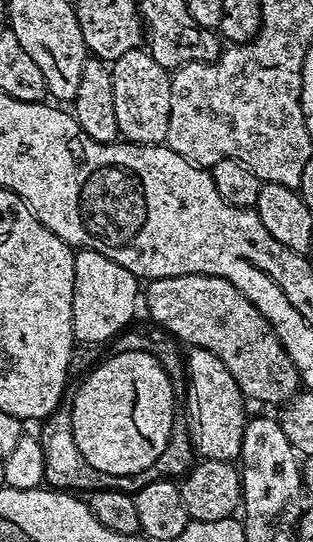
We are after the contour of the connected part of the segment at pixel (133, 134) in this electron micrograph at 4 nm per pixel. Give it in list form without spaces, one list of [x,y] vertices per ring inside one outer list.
[[[147,49],[131,50],[114,59],[110,66],[112,83],[114,84],[114,113],[118,115],[120,138],[129,142],[136,142],[139,146],[158,146],[168,137],[170,128],[170,84],[172,79],[169,71],[154,60],[154,56]]]

